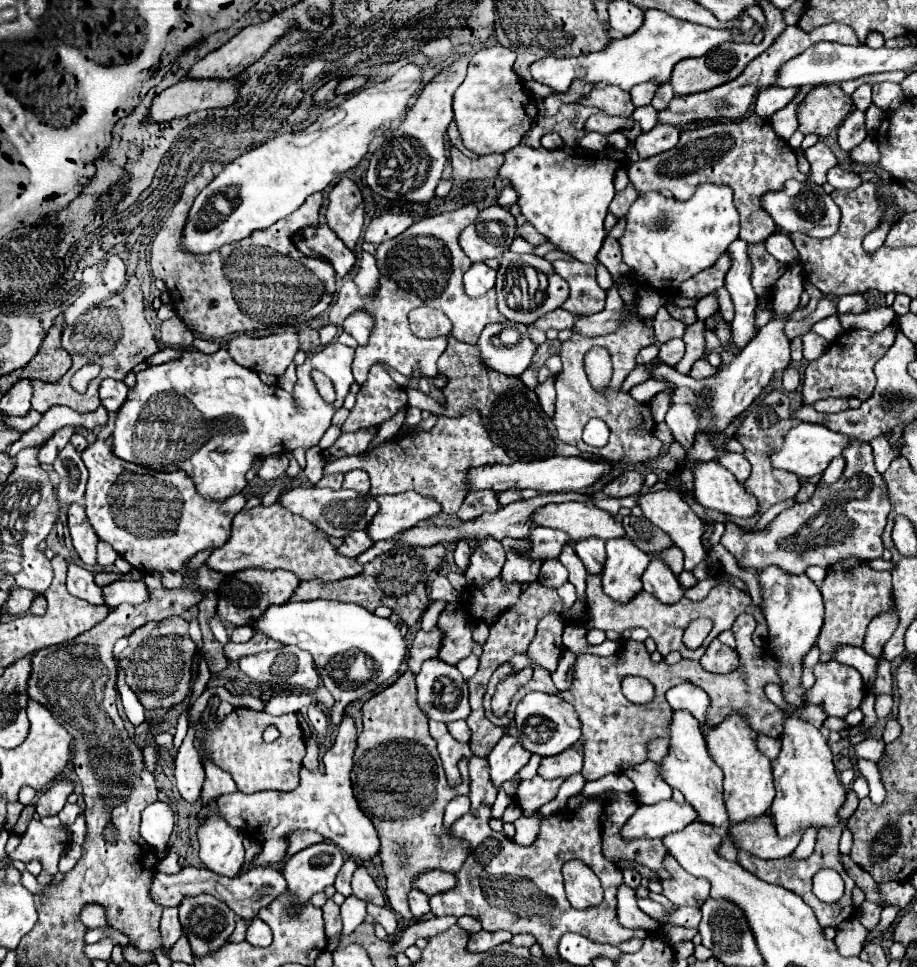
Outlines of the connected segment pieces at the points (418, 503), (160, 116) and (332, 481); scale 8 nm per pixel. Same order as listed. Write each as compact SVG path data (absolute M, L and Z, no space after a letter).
M404 492L394 496L374 496L378 512L366 526L368 536L376 540L390 540L404 528L412 528L418 522L440 512L436 500L420 496L416 492Z
M182 80L154 98L144 124L164 124L198 110L228 106L236 96L234 80Z
M344 474L322 476L320 482L318 482L318 486L326 486L326 488L330 488L330 490L338 490L338 488L342 488L342 478L344 478Z

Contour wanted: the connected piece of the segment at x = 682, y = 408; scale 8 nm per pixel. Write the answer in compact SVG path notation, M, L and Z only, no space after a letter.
M672 404L666 412L666 424L688 454L694 446L694 434L698 430L698 418L694 412L686 404Z

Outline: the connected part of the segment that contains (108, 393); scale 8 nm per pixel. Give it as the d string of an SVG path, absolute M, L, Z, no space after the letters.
M104 380L100 386L100 402L106 410L116 412L128 396L128 386L120 380Z

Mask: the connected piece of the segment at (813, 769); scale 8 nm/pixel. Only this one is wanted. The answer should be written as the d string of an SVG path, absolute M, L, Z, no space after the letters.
M790 714L786 716L788 720L784 722L784 732L780 738L782 752L774 764L776 798L768 814L780 838L792 836L796 832L806 832L812 826L820 830L842 824L844 820L838 816L838 812L844 806L848 794L834 770L832 752L822 734L812 724L796 720Z

